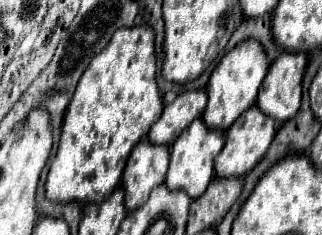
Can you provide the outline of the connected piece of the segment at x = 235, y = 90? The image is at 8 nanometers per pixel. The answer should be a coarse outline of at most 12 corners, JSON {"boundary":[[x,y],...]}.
{"boundary":[[256,40],[228,50],[206,86],[208,128],[254,106],[268,58]]}

